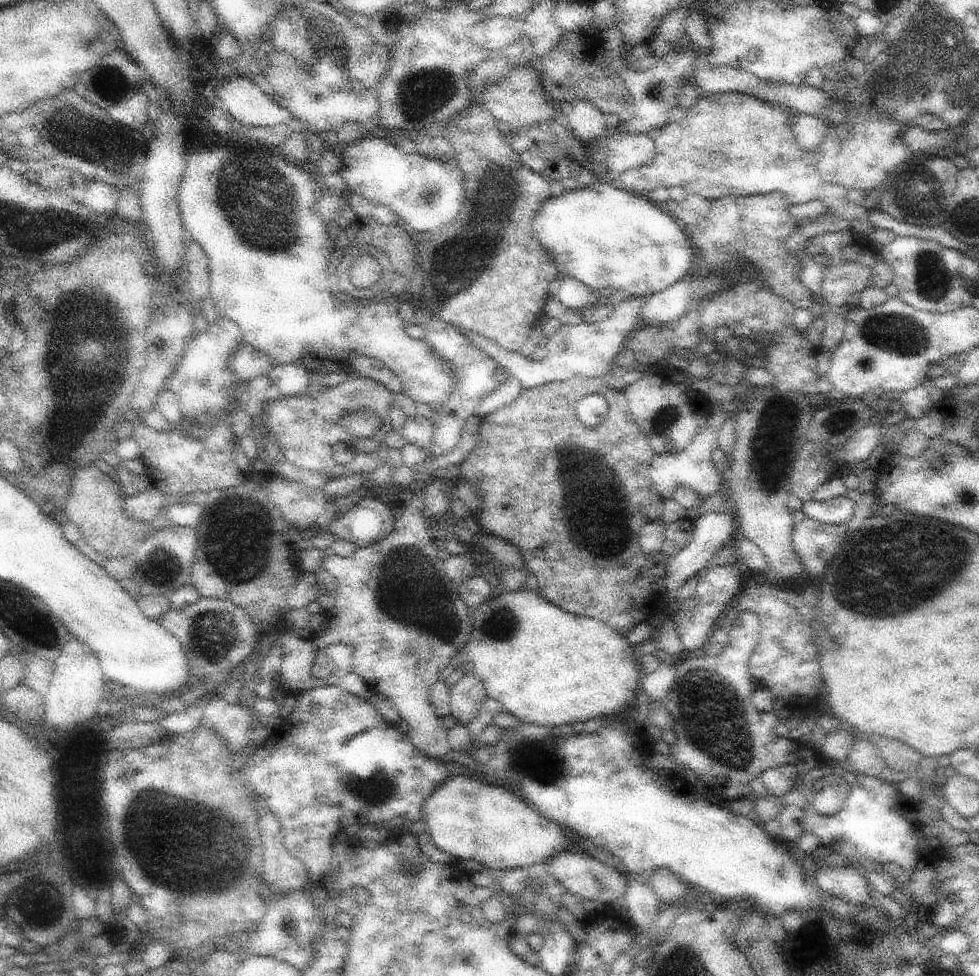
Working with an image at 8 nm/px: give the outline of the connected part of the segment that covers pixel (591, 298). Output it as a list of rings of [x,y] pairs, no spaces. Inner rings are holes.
[[[565,276],[559,282],[555,282],[553,294],[559,298],[559,302],[565,308],[571,308],[575,312],[595,306],[599,302],[599,298],[601,298],[597,290],[591,290],[585,284],[581,284],[579,280],[565,278]]]

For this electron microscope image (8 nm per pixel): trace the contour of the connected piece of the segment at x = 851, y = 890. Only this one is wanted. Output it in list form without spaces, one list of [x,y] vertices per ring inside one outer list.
[[[857,864],[849,866],[833,866],[833,868],[819,868],[815,872],[817,886],[835,898],[841,898],[847,904],[855,906],[869,906],[871,904],[871,888],[863,870]]]

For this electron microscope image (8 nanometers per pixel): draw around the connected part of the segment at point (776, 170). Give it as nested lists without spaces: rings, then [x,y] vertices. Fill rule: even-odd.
[[[701,94],[697,104],[687,112],[681,122],[669,122],[665,124],[665,128],[661,128],[661,134],[653,142],[657,150],[655,158],[637,170],[623,172],[617,178],[617,186],[645,198],[659,186],[667,190],[671,186],[679,186],[687,194],[703,196],[709,202],[727,196],[739,198],[781,192],[787,196],[791,206],[807,204],[811,202],[811,198],[821,198],[823,180],[817,174],[819,154],[805,152],[797,146],[791,126],[793,116],[795,114],[787,108],[771,106],[769,102],[761,102],[747,94]]]

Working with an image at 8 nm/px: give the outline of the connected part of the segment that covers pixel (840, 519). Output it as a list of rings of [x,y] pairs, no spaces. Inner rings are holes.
[[[833,498],[827,502],[819,502],[819,500],[809,500],[801,506],[801,512],[805,514],[805,518],[823,522],[823,524],[845,524],[853,518],[853,506],[855,502],[851,498]]]

